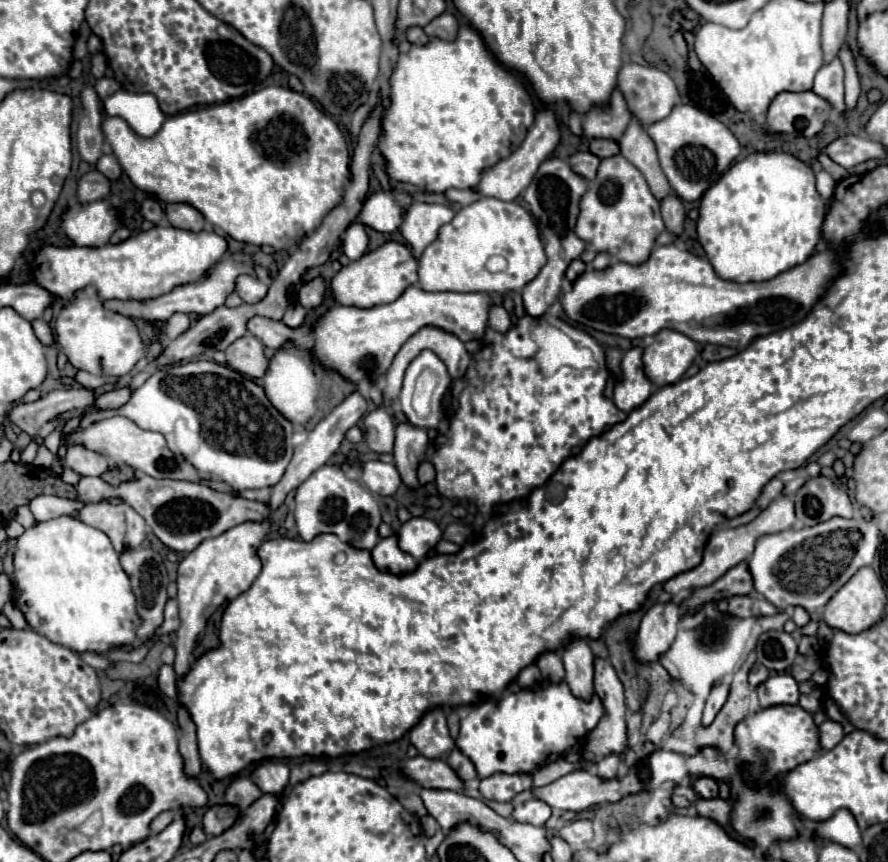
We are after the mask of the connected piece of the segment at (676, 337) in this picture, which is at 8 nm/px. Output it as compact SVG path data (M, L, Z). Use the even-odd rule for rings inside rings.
M660 330L642 352L646 378L656 386L676 384L690 368L696 354L698 346L694 340L674 330Z

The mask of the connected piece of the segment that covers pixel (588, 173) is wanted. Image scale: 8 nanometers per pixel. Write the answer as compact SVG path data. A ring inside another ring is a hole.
M576 152L570 156L570 168L576 174L582 174L582 178L586 180L594 180L598 164L600 164L600 158L590 152Z

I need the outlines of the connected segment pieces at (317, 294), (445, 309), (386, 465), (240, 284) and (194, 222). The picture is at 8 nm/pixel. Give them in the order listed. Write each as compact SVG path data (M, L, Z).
M316 278L312 282L306 282L300 290L296 290L294 300L306 308L314 308L322 302L322 294L324 294L324 280Z
M414 284L408 286L390 304L378 304L372 308L334 306L310 326L302 324L298 328L290 328L282 320L254 316L248 322L248 332L274 350L280 350L286 342L292 342L294 348L306 352L314 364L338 372L344 380L356 386L362 380L370 380L382 386L396 352L422 326L438 326L440 330L462 338L462 342L480 340L486 330L488 308L494 302L502 302L502 298L482 292L426 292Z
M384 460L364 462L360 478L370 490L374 490L376 494L382 494L382 496L392 496L402 482L398 468L392 462L384 462Z
M240 276L236 280L236 292L246 304L256 304L266 296L268 286L262 284L256 276Z
M168 204L166 218L174 228L182 228L182 230L200 232L206 226L204 216L198 210L194 210L190 204Z

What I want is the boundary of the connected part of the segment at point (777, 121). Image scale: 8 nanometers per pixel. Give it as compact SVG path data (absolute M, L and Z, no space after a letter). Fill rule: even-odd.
M780 92L766 112L766 130L772 134L816 136L828 120L830 104L814 92Z

